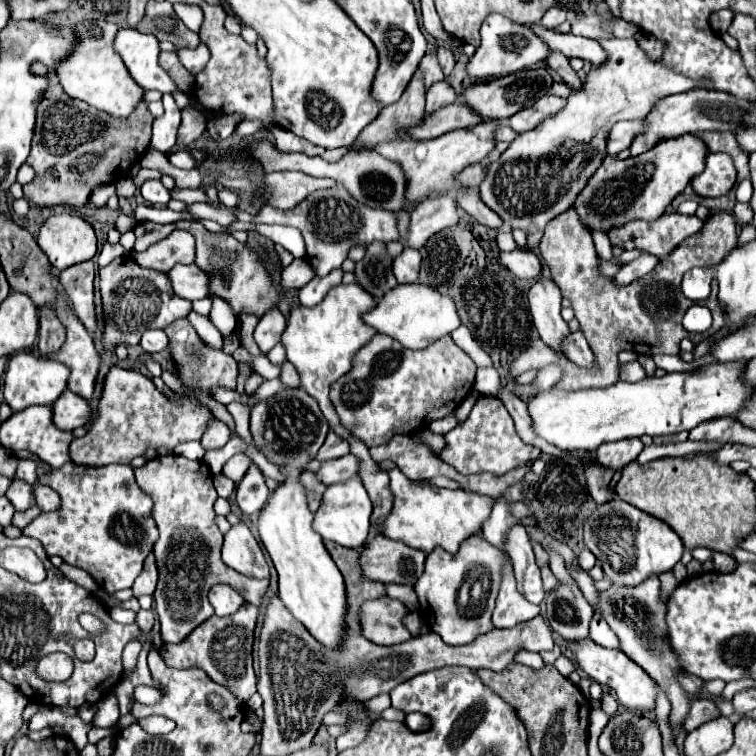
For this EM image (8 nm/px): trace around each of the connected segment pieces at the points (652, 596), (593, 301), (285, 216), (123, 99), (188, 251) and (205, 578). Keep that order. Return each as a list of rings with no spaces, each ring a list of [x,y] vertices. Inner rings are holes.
[[[649,577],[647,581],[643,581],[643,585],[635,585],[635,587],[611,583],[607,591],[599,591],[599,613],[603,613],[603,619],[609,623],[611,631],[617,635],[619,649],[627,657],[631,657],[645,673],[649,673],[661,689],[665,689],[671,701],[669,727],[671,727],[673,741],[675,741],[691,709],[691,697],[677,681],[677,675],[683,671],[683,667],[679,667],[679,657],[675,657],[671,649],[671,641],[667,637],[667,623],[665,623],[667,601],[661,599],[659,577]]]
[[[567,209],[565,213],[549,221],[539,249],[541,249],[541,257],[545,265],[551,271],[551,279],[559,285],[563,297],[571,299],[573,303],[571,307],[575,311],[575,319],[579,321],[581,331],[587,337],[591,351],[595,353],[595,369],[581,369],[569,359],[563,361],[549,345],[543,345],[543,341],[535,341],[513,361],[511,375],[517,377],[527,369],[541,369],[549,363],[559,363],[563,367],[563,379],[557,383],[561,389],[577,391],[577,389],[589,389],[589,387],[607,387],[607,385],[617,383],[617,369],[619,369],[617,355],[629,349],[629,345],[639,355],[661,355],[661,353],[677,355],[679,343],[685,337],[697,345],[707,335],[713,335],[723,327],[723,313],[719,313],[717,299],[718,283],[716,280],[712,281],[711,297],[701,301],[705,307],[711,309],[713,325],[705,335],[703,333],[695,335],[695,333],[685,331],[681,325],[685,311],[691,307],[691,299],[685,299],[681,291],[681,279],[687,273],[687,269],[717,265],[736,245],[735,217],[731,213],[713,213],[705,221],[701,233],[695,233],[689,239],[685,239],[671,255],[661,259],[659,265],[647,277],[633,281],[627,287],[617,287],[613,279],[601,277],[599,273],[599,259],[595,253],[591,231],[581,225],[573,209]]]
[[[337,185],[333,189],[315,191],[305,201],[301,201],[295,209],[289,209],[289,211],[281,211],[281,209],[273,209],[273,207],[265,205],[253,217],[253,223],[297,227],[307,245],[307,261],[311,263],[311,267],[315,269],[315,275],[319,275],[319,277],[341,267],[341,263],[347,259],[347,253],[353,245],[369,245],[373,241],[383,241],[383,243],[399,241],[395,213],[361,205],[341,185]]]
[[[83,21],[75,25],[75,31],[79,35],[77,49],[73,51],[71,57],[67,57],[59,65],[57,77],[69,97],[81,99],[99,111],[123,119],[129,117],[135,111],[135,107],[143,101],[145,89],[133,81],[121,57],[115,51],[111,51],[111,41],[115,39],[117,29],[119,27],[115,23],[107,23],[107,21]]]
[[[173,231],[167,239],[151,245],[143,253],[133,253],[133,259],[147,269],[171,271],[177,263],[195,263],[195,239],[187,231]]]
[[[163,455],[147,461],[145,467],[135,469],[135,479],[141,491],[149,493],[153,499],[151,515],[159,529],[159,539],[153,545],[159,567],[159,583],[153,597],[161,621],[163,643],[183,641],[195,627],[213,615],[207,593],[215,583],[231,585],[247,603],[261,607],[269,579],[249,579],[235,573],[235,569],[227,567],[221,559],[223,533],[213,521],[217,491],[213,487],[209,467],[203,461],[191,461],[183,455]]]

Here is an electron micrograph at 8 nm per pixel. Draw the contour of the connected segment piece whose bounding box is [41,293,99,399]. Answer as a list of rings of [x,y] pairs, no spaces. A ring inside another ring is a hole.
[[[59,293],[57,309],[55,309],[59,321],[67,327],[67,341],[61,345],[59,351],[51,355],[41,355],[47,359],[55,359],[69,367],[71,375],[67,381],[67,389],[77,393],[79,397],[91,399],[95,377],[99,371],[99,353],[93,345],[91,335],[87,329],[83,329],[83,323],[75,317],[71,307],[67,305],[67,299],[63,293]]]

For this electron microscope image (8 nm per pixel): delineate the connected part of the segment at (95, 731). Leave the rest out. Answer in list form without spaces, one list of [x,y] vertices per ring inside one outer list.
[[[91,728],[87,733],[88,742],[91,744],[98,743],[103,737],[113,736],[114,732],[112,728]]]

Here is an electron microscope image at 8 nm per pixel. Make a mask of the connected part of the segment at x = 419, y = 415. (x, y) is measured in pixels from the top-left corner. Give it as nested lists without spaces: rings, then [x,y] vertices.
[[[373,335],[355,357],[351,371],[331,383],[331,403],[339,413],[341,425],[367,447],[385,445],[393,435],[415,435],[431,421],[451,415],[471,393],[475,381],[473,359],[455,345],[451,335],[433,345],[411,351],[387,335]]]

